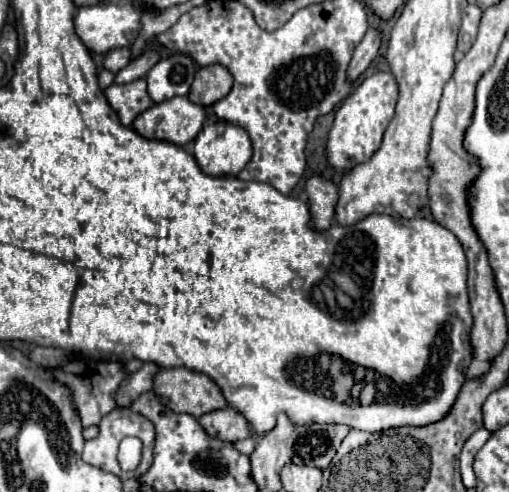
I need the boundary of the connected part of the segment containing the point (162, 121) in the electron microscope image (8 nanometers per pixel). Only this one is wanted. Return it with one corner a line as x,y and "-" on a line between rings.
173,97
143,111
133,121
133,129
145,139
187,145
199,135
203,121
205,109
201,105
191,103
187,97

